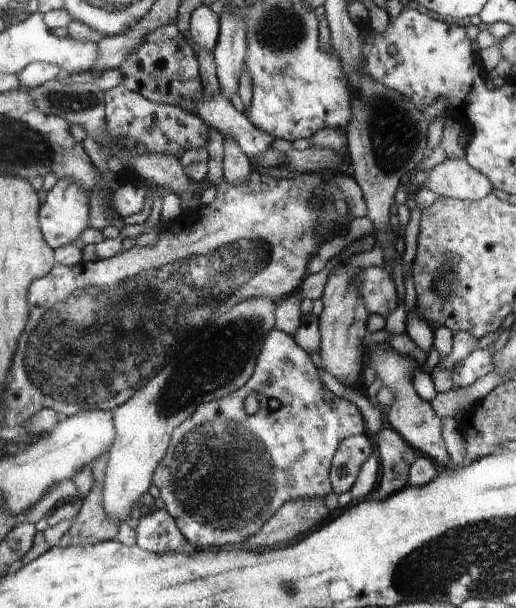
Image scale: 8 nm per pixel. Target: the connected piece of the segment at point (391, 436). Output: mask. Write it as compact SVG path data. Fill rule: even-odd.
M384 425L374 439L378 448L376 456L381 458L380 478L377 487L367 500L387 500L395 492L408 486L408 473L419 455L411 449L388 425Z

